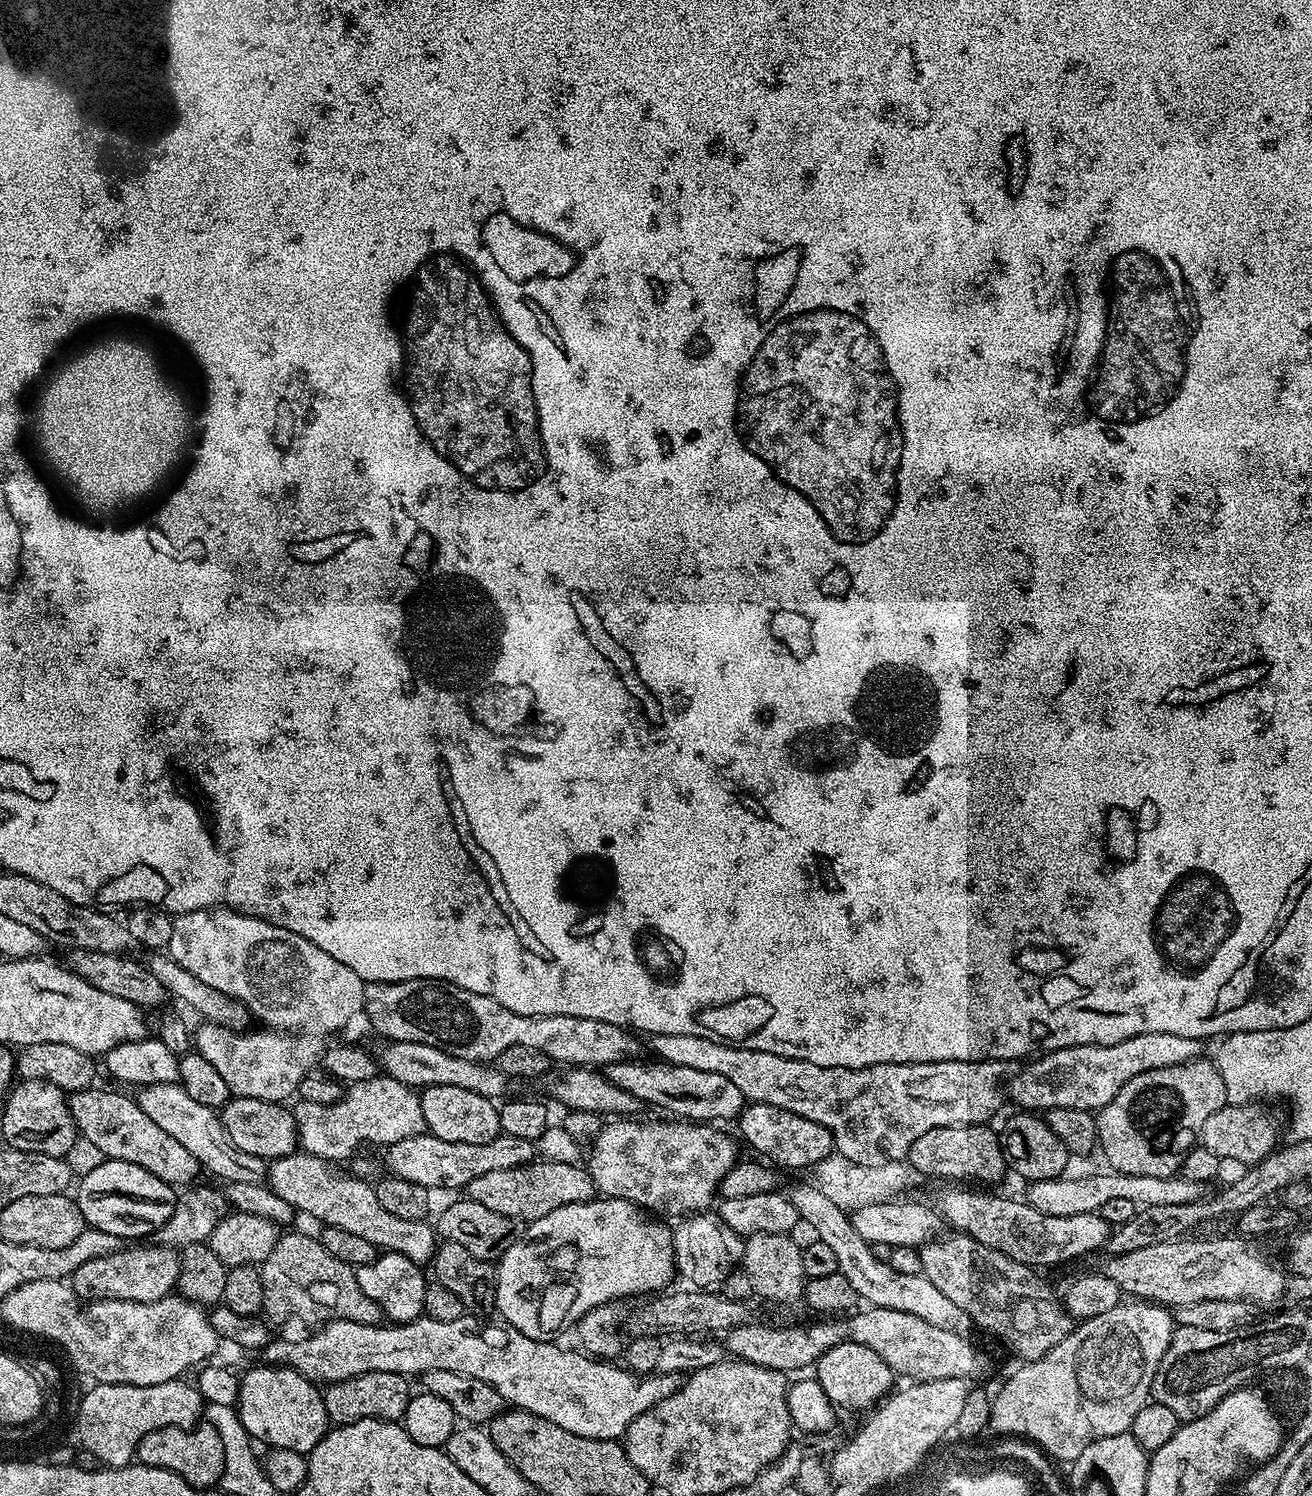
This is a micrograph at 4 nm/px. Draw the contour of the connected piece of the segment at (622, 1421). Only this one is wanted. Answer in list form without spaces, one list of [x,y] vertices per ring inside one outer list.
[[[466,1314],[462,1318],[458,1318],[454,1322],[438,1322],[437,1320],[430,1320],[427,1318],[421,1318],[418,1320],[411,1320],[409,1324],[397,1324],[395,1322],[388,1322],[388,1323],[378,1323],[378,1324],[363,1324],[362,1322],[346,1322],[345,1320],[329,1320],[327,1324],[319,1325],[315,1329],[316,1332],[313,1334],[313,1336],[304,1336],[301,1338],[301,1340],[276,1340],[276,1338],[269,1339],[268,1345],[262,1350],[262,1356],[265,1356],[267,1363],[272,1366],[283,1366],[285,1368],[292,1368],[296,1372],[301,1372],[303,1376],[307,1380],[311,1380],[315,1382],[317,1385],[320,1386],[327,1386],[329,1384],[337,1384],[338,1382],[342,1382],[346,1378],[354,1378],[358,1374],[366,1374],[367,1372],[389,1372],[390,1374],[398,1374],[399,1376],[406,1376],[409,1378],[420,1378],[423,1377],[424,1373],[429,1372],[430,1370],[454,1370],[454,1374],[470,1374],[474,1378],[482,1378],[482,1382],[490,1382],[490,1386],[494,1386],[494,1390],[498,1390],[498,1394],[502,1394],[502,1398],[505,1402],[507,1402],[513,1409],[522,1411],[522,1412],[529,1412],[530,1414],[538,1414],[538,1418],[546,1418],[550,1422],[554,1422],[554,1426],[562,1426],[562,1430],[566,1430],[570,1434],[578,1434],[578,1438],[598,1438],[599,1440],[615,1440],[619,1441],[621,1437],[623,1437],[625,1430],[630,1426],[630,1422],[634,1422],[634,1418],[638,1418],[638,1414],[642,1414],[646,1410],[650,1408],[650,1406],[654,1406],[658,1402],[662,1402],[662,1398],[670,1398],[670,1394],[674,1394],[676,1391],[680,1389],[680,1385],[682,1383],[681,1377],[679,1375],[676,1375],[674,1373],[662,1373],[662,1374],[644,1374],[644,1375],[637,1375],[637,1373],[629,1370],[627,1367],[621,1366],[619,1363],[616,1365],[616,1362],[609,1362],[607,1359],[604,1358],[593,1358],[587,1354],[585,1354],[583,1351],[577,1350],[577,1352],[571,1352],[568,1348],[559,1348],[558,1345],[556,1345],[556,1342],[549,1342],[547,1340],[535,1340],[534,1338],[528,1338],[525,1334],[519,1333],[518,1330],[511,1327],[511,1325],[505,1323],[505,1322],[497,1322],[498,1324],[488,1324],[492,1322],[485,1322],[483,1319],[477,1318],[471,1314]]]

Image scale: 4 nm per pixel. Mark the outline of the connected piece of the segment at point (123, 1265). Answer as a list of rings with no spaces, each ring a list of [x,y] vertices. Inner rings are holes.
[[[152,1242],[145,1244],[148,1244],[145,1248],[123,1246],[104,1257],[82,1262],[70,1277],[71,1286],[81,1301],[125,1300],[153,1304],[173,1295],[179,1282],[181,1253],[175,1248],[157,1246]]]

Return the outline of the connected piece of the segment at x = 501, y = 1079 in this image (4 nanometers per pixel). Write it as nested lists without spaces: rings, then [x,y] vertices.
[[[389,1040],[383,1046],[385,1048],[378,1052],[379,1067],[385,1075],[402,1082],[408,1088],[423,1090],[430,1086],[462,1086],[462,1090],[474,1090],[474,1094],[482,1094],[487,1100],[495,1101],[496,1096],[505,1095],[503,1092],[510,1085],[510,1078],[491,1063],[454,1058],[454,1054],[438,1050],[438,1046],[426,1046],[426,1042]]]

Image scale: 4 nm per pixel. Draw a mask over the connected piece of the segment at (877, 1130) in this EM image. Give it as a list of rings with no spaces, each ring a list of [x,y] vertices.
[[[666,1034],[665,1036],[653,1035],[651,1037],[652,1048],[657,1052],[659,1059],[666,1064],[674,1066],[691,1066],[694,1070],[706,1070],[710,1074],[722,1074],[742,1090],[745,1101],[754,1104],[769,1104],[778,1106],[782,1110],[790,1110],[794,1114],[802,1114],[802,1118],[810,1118],[810,1122],[818,1122],[818,1126],[826,1126],[830,1130],[835,1151],[852,1163],[860,1163],[862,1166],[878,1166],[879,1163],[890,1163],[895,1160],[904,1160],[907,1157],[910,1146],[920,1135],[926,1134],[926,1130],[938,1130],[942,1126],[962,1126],[963,1124],[988,1124],[991,1116],[1000,1108],[1000,1103],[1006,1100],[1006,1077],[1009,1075],[1009,1065],[1002,1060],[971,1060],[970,1062],[914,1062],[913,1064],[875,1064],[865,1068],[823,1068],[814,1066],[814,1062],[802,1062],[794,1058],[782,1058],[778,1054],[766,1054],[762,1050],[750,1050],[749,1048],[735,1048],[732,1044],[723,1044],[710,1038],[698,1038],[698,1034]]]

